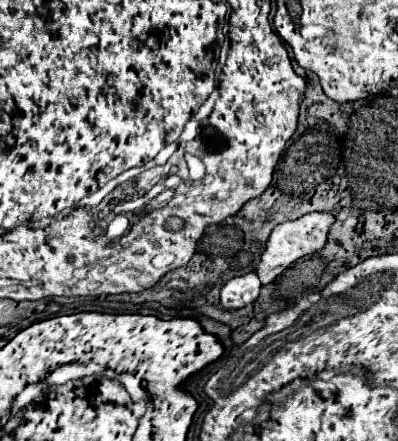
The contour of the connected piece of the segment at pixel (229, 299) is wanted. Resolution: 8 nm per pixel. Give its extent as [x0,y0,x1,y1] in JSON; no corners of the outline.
[220,270,262,310]

